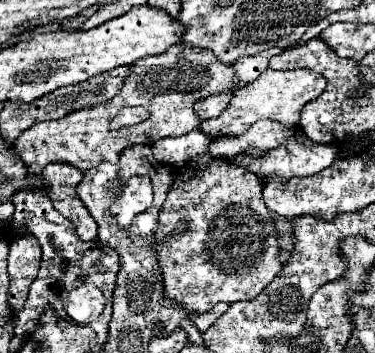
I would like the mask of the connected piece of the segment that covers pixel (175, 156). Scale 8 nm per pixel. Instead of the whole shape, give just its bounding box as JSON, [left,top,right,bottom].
[151,130,210,168]

